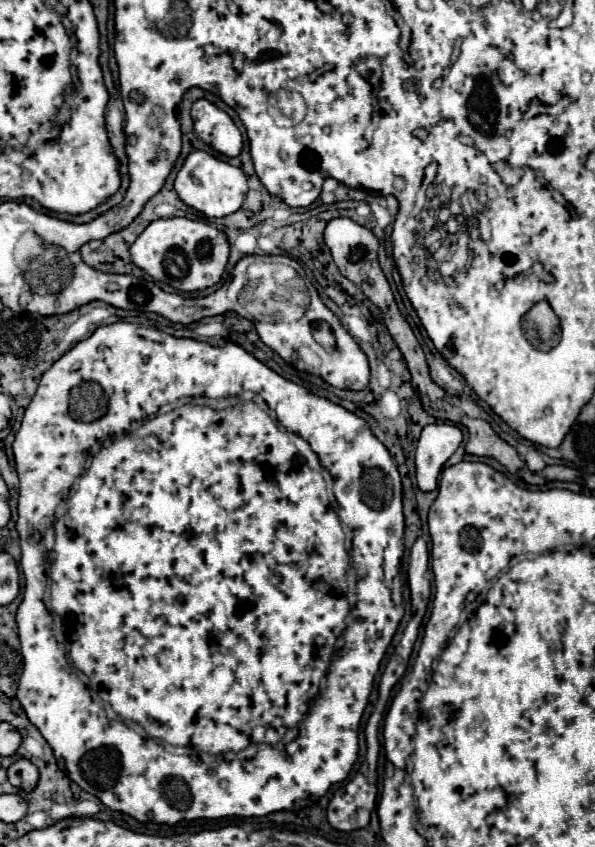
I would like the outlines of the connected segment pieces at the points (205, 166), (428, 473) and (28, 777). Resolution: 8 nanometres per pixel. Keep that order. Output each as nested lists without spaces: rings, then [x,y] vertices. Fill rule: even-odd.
[[[196,150],[196,152],[188,154],[188,158],[184,160],[184,164],[176,176],[174,190],[194,210],[206,214],[208,218],[222,218],[222,216],[236,212],[242,206],[244,196],[248,192],[248,184],[246,184],[246,176],[240,168],[230,166],[224,160],[218,160],[218,158],[210,156],[208,152]]]
[[[453,423],[430,424],[422,430],[416,448],[416,480],[420,490],[432,492],[438,486],[438,476],[446,460],[462,442],[462,432]]]
[[[24,758],[22,760],[16,760],[8,768],[8,780],[18,790],[30,792],[30,790],[34,790],[36,782],[38,782],[38,768],[30,760],[24,760]]]

